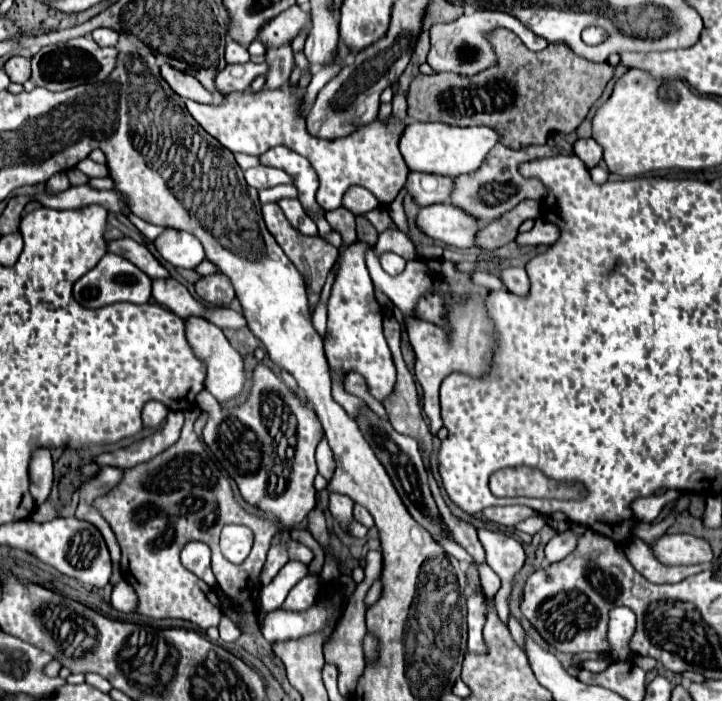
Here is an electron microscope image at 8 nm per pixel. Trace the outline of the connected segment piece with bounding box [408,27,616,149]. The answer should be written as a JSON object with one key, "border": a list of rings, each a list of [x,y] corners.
{"border":[[[502,27],[490,31],[488,41],[498,53],[496,65],[472,77],[432,73],[418,75],[412,81],[408,91],[412,121],[440,121],[458,127],[488,125],[500,133],[500,143],[510,149],[544,145],[552,131],[576,131],[616,71],[616,65],[608,61],[594,63],[576,57],[564,43],[550,43],[544,51],[534,53],[510,29]]]}

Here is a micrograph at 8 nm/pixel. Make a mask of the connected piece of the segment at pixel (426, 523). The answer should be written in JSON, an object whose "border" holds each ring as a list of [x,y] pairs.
{"border":[[[366,411],[360,419],[358,419],[358,425],[366,437],[366,441],[372,445],[376,457],[380,459],[380,463],[384,465],[384,469],[388,471],[402,503],[406,505],[408,513],[416,519],[416,523],[420,523],[424,529],[428,529],[428,533],[432,537],[442,537],[442,539],[454,539],[452,537],[452,531],[446,527],[438,507],[436,507],[436,501],[430,493],[430,487],[428,487],[428,473],[422,465],[422,459],[420,459],[420,453],[418,453],[418,445],[412,437],[406,437],[406,435],[400,435],[398,431],[392,429],[392,425],[384,419],[380,419],[376,413],[372,411]]]}

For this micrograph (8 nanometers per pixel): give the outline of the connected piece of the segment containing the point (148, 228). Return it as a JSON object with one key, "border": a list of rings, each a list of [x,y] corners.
{"border":[[[130,215],[130,221],[136,225],[136,229],[144,235],[144,237],[148,237],[150,241],[154,241],[156,237],[160,237],[160,233],[164,233],[168,227],[158,227],[158,225],[152,225],[152,223],[146,223],[146,221],[142,221],[142,219],[138,219],[136,215]]]}

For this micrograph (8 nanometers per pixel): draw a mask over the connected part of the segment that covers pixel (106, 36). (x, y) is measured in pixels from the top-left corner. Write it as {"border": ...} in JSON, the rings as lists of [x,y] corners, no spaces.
{"border":[[[96,29],[92,37],[100,47],[116,47],[118,43],[118,33],[112,29]]]}

